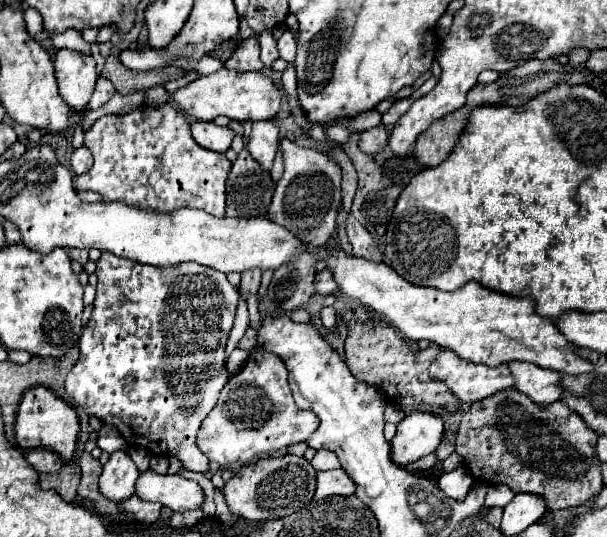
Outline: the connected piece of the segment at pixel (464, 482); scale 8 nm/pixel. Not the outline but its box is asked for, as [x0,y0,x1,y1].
[438,464,474,500]

